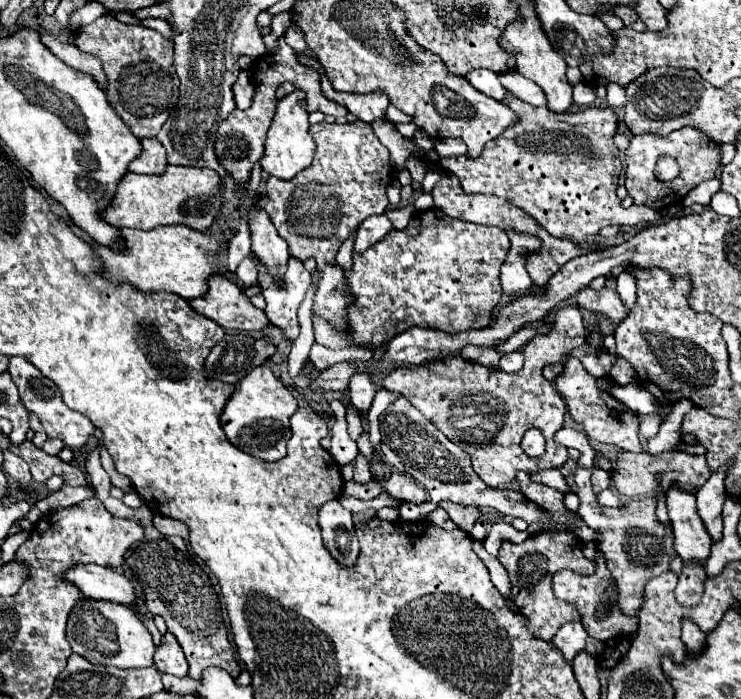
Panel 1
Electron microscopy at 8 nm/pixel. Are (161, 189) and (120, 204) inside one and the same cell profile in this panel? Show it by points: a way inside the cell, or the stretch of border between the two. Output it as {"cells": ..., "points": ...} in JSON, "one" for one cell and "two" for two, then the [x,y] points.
{"cells":"one","points":[[162,187],[132,186]]}

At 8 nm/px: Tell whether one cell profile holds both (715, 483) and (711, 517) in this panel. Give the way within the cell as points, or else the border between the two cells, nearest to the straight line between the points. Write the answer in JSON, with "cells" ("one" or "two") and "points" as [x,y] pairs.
{"cells":"one","points":[[713,499]]}

